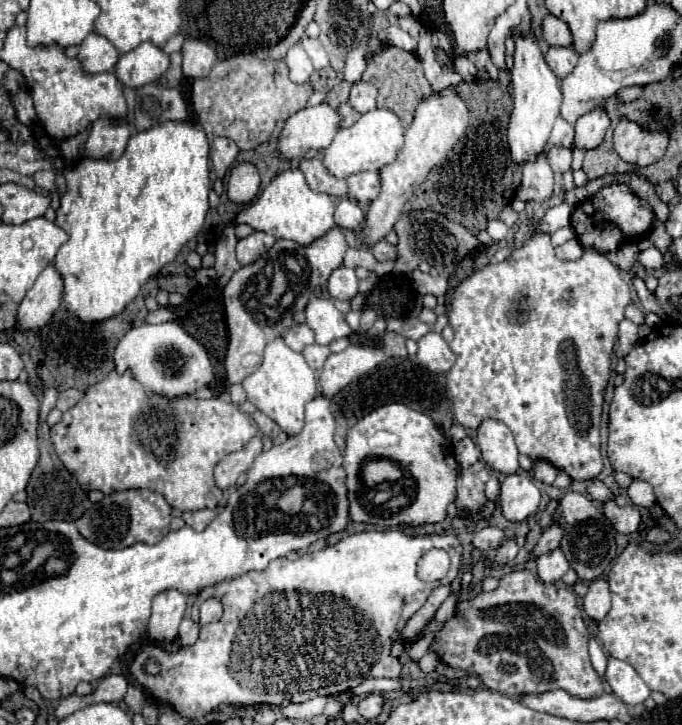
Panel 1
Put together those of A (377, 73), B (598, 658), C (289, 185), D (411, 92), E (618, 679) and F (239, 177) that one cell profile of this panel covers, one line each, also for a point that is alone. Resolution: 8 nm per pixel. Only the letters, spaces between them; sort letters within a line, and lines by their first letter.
A D
B
C
E
F

